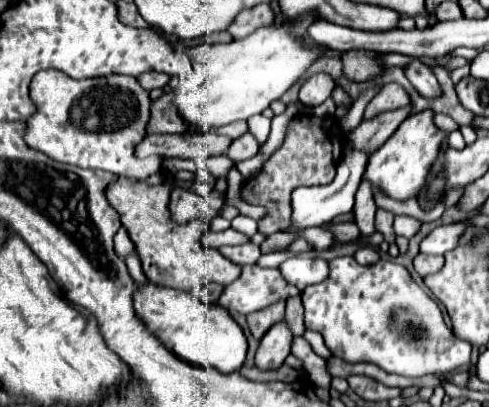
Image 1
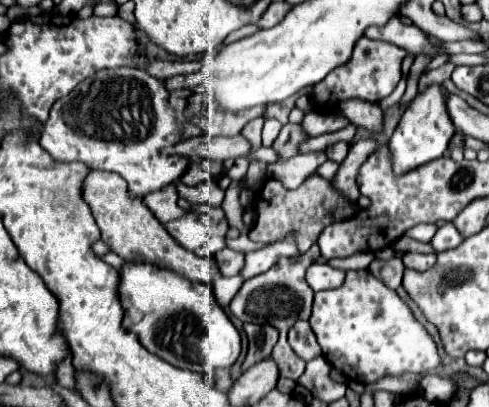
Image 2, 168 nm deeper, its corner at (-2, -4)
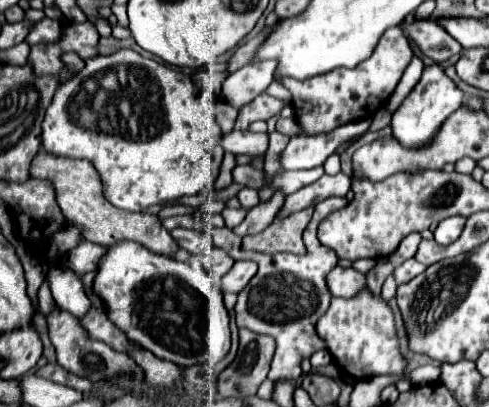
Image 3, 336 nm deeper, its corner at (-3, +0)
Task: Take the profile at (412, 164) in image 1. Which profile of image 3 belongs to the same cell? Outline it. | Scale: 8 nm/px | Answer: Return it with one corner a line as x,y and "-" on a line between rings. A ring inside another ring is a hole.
425,66
421,80
417,86
409,92
409,96
401,102
401,106
393,114
393,136
399,144
405,148
425,148
429,142
433,142
433,136
437,136
437,128
457,110
461,108
463,92
455,86
451,78
445,76
441,66

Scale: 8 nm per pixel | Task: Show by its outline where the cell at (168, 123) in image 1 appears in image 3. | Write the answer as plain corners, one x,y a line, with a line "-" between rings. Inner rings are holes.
267,92
259,94
255,100
251,100
249,104
239,108
239,116
235,120
235,130
247,130
251,122
255,120
269,120
273,118
285,104
273,96
269,96

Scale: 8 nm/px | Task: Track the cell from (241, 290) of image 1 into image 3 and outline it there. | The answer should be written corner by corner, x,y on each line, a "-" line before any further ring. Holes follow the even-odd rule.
333,196
329,200
323,200
315,206
315,214
309,222
303,233
304,243
306,246
305,256
297,256
297,254
287,254
287,252
277,252
277,254
267,254
267,252
253,252
253,250
243,250
241,248
241,238
229,230
229,228
213,228
211,224
205,223
201,218
191,218
191,216
173,216
173,218
165,218
163,226
167,230
173,230
177,226
187,226
189,229
201,230
204,233
213,236
215,246
221,246
221,242
229,242
227,250
239,260
239,258
249,258
255,260
259,264
259,272
251,278
249,286
245,286
239,296
237,296
237,304
235,304
235,320
237,326
247,326
253,332
261,332
261,334
269,334
275,338
277,348
275,348
275,356
271,362
271,370
269,370
269,380
277,382
277,380
297,380
301,378
303,370
301,370
301,360
305,356
311,356
315,350
325,348
325,344
321,342
321,338
315,332
315,322
317,318
327,310
329,306
329,290
325,284
325,276
331,268
337,266
337,254
323,246
317,238
317,230
321,220
327,218
331,212
345,208
347,206
347,198
339,198

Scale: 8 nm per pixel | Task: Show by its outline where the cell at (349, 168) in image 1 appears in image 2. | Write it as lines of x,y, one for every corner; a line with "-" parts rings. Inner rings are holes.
288,236
286,240
282,242
272,242
268,248
264,250
256,250
256,252
248,252
246,254
246,260
244,260
244,268
240,270
240,276
244,280
252,278
252,276
258,276
262,272
266,272
272,264
276,264
276,260
280,256
298,256
298,248
292,240
292,236

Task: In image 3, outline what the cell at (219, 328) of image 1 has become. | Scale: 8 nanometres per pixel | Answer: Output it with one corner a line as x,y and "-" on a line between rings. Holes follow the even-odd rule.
123,240
109,248
107,254
103,256
97,268
93,290
105,302
107,316
111,318
111,322
119,326
129,340
137,342
139,346
153,352
161,360
169,360
183,368
195,364
215,366
229,354
231,330
229,314
223,304
221,286
211,280
211,276
203,270
201,262
179,262
173,258
165,258
161,254
153,254
137,242

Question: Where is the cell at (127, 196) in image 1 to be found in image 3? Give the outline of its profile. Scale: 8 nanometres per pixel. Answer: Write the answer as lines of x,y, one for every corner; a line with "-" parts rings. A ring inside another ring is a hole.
39,150
39,154
35,156
35,160
31,164
31,176
49,178
53,182
55,192
57,192
57,202
59,202
65,218
73,226
81,228
83,236
89,242
111,248
113,244
117,244
121,240
133,240
133,242
143,244
147,250
151,250
155,254
163,254
169,258
173,258
177,254
177,250
179,250
177,242
171,240
169,230
161,224
161,220
157,216
143,214
143,212
131,214
131,212
113,208
113,204
109,204
109,200
105,200
101,176
93,168
93,164
89,164
87,160
53,156
53,154
47,154
45,150

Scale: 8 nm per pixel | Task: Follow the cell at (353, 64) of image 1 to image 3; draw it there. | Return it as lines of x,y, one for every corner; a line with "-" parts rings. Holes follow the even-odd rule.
389,28
377,42
373,54
363,60
355,68
335,68
333,72
327,72
325,76
315,76
309,80
289,80
281,78
281,84
289,88
293,94
293,108
295,118
301,122
305,134
319,134
335,130
337,126
343,126
347,122
371,118
379,108
383,108
393,94
395,86
401,80
403,70
413,58
413,48
409,40
403,36
401,28

